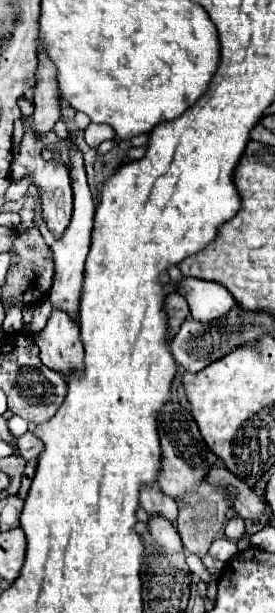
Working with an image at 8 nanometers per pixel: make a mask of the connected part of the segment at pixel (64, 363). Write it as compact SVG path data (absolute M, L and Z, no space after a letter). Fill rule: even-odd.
M58 307L52 309L46 327L34 335L34 343L40 349L42 363L60 371L66 379L72 369L82 365L84 349L78 321Z

